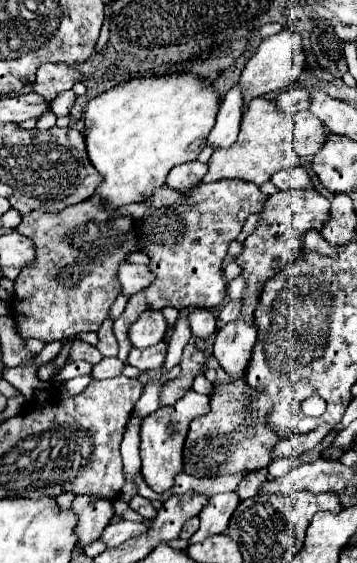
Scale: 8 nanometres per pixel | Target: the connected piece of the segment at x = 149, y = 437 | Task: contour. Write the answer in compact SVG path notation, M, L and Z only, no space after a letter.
M188 389L174 405L160 407L152 415L142 421L142 443L140 443L140 457L142 457L142 475L144 481L156 491L162 493L174 485L174 475L182 471L182 447L188 433L188 425L194 417L204 415L210 411L208 395L200 395L194 389Z

